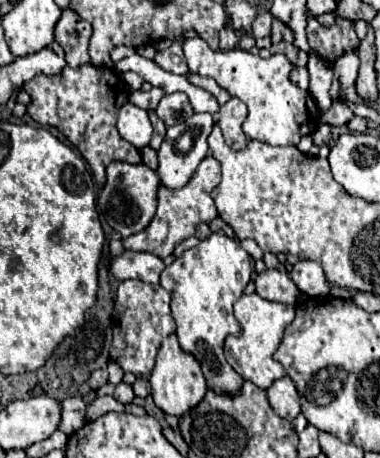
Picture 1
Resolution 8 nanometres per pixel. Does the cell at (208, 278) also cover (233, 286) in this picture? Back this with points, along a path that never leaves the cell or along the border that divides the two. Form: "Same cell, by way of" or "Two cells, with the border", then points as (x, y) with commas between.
Same cell, by way of (232, 284)

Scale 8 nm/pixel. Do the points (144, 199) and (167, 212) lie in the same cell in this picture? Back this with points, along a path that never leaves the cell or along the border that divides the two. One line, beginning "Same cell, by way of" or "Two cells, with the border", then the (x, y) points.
Two cells, with the border (123, 239), (127, 239), (130, 235), (134, 235), (134, 233), (139, 233), (150, 224), (157, 211), (157, 192), (161, 184)

